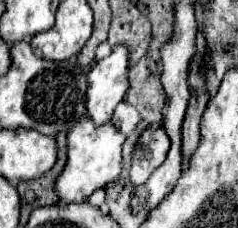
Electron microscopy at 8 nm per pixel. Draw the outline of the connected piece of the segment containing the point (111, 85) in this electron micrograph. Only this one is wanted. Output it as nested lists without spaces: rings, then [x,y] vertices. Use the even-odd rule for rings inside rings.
[[[112,48],[110,56],[98,60],[88,72],[86,114],[94,126],[110,122],[116,104],[128,90],[128,50]]]

